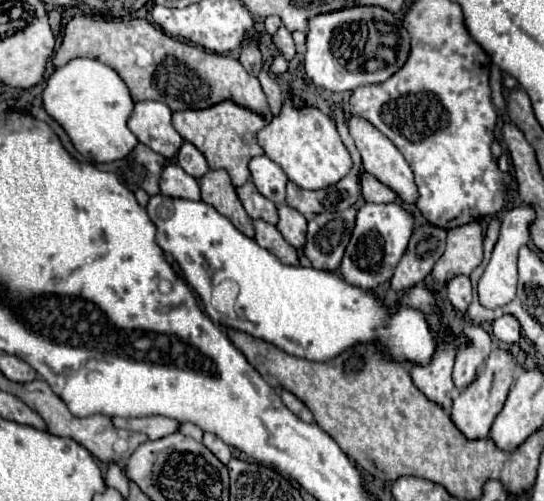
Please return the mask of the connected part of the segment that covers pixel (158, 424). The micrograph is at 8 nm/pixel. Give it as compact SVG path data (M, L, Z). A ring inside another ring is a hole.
M157 415L157 417L139 417L139 419L119 419L119 417L115 417L113 423L115 423L115 427L125 427L129 431L145 433L153 441L175 433L181 425L179 421L169 419L169 417L161 417L161 415Z

